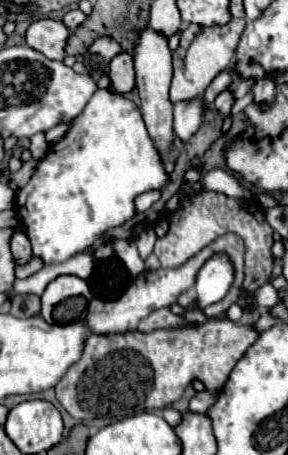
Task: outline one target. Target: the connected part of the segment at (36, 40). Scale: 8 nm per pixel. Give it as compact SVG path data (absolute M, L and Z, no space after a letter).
M37 20L27 28L27 44L51 60L63 60L69 30L63 20Z

